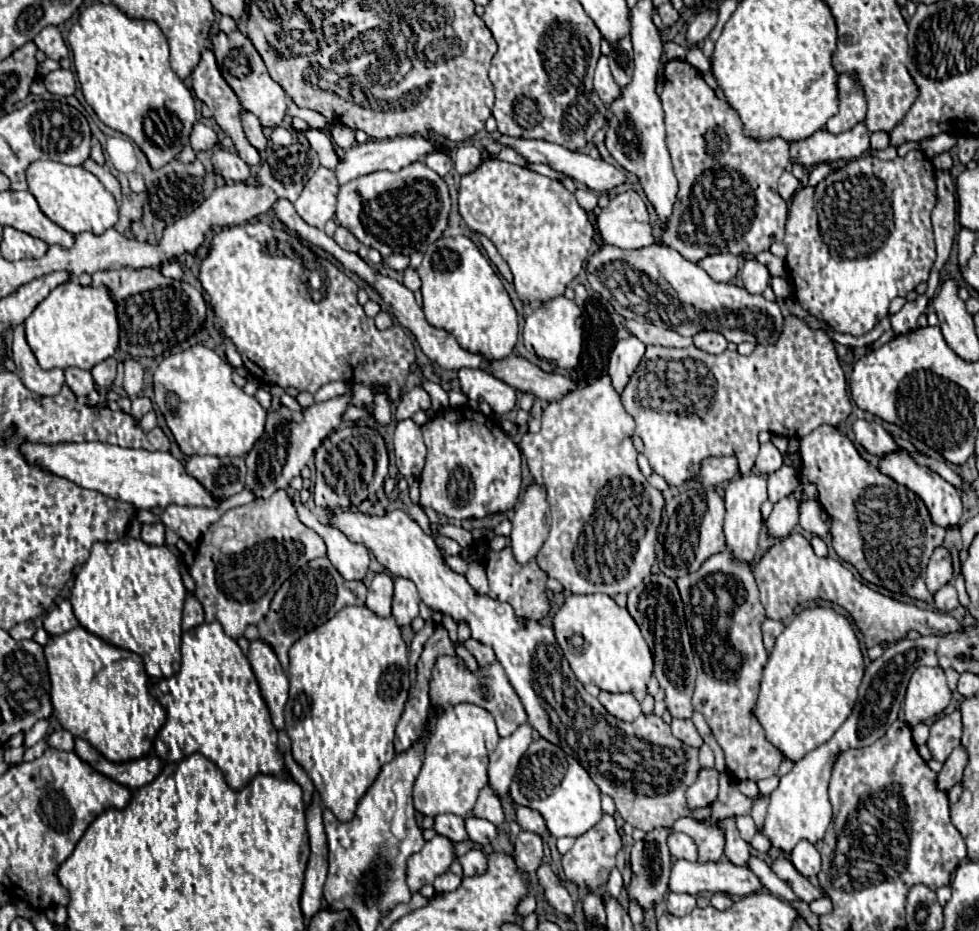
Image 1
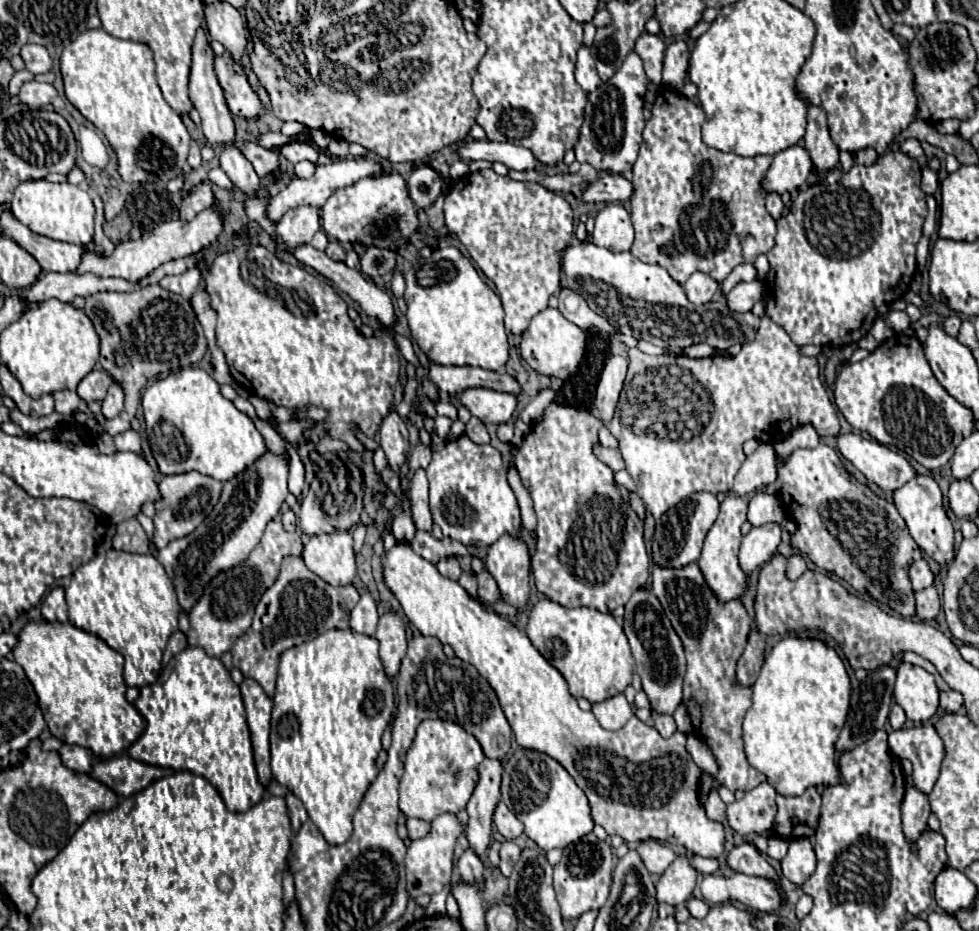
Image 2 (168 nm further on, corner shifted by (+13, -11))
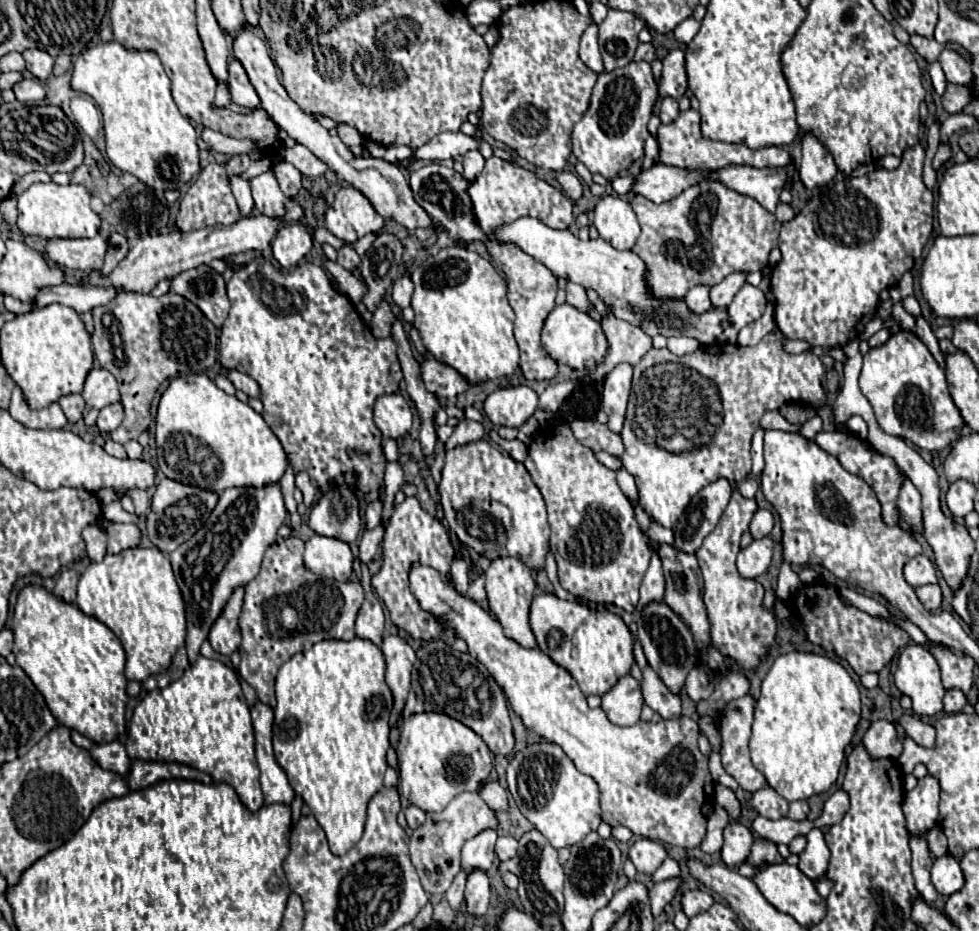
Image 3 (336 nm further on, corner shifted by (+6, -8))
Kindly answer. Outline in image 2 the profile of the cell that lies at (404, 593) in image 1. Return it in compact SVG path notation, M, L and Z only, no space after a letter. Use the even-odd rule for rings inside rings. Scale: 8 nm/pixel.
M390 610L380 616L376 638L380 642L380 658L384 662L386 674L394 676L406 654L406 626L398 612Z

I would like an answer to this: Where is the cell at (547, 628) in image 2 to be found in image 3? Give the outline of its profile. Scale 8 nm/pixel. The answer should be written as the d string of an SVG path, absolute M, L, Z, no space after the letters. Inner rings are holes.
M537 593L531 601L529 623L531 623L531 631L537 639L539 649L545 655L549 655L559 667L567 669L585 695L605 695L619 681L619 677L629 673L629 669L635 661L631 631L623 623L623 619L613 613L601 613L601 611L593 611L589 607L583 607L579 603L573 603L573 601L563 601L563 599L557 599L557 595L553 595L553 593Z

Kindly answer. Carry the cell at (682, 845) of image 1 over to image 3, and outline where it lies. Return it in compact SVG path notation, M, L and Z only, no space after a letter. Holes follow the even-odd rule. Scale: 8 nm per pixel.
M637 839L629 847L629 859L637 867L637 871L645 875L655 873L655 869L665 861L665 857L667 857L667 851L651 839Z

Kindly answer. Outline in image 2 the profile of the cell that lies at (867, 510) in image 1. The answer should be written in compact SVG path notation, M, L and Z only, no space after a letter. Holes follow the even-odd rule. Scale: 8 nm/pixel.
M820 444L812 450L794 450L792 456L782 466L778 466L778 478L766 490L782 496L784 508L798 524L796 534L792 534L792 544L798 548L798 552L806 554L818 568L824 568L826 572L832 572L838 578L846 580L856 592L872 596L904 618L914 616L914 590L908 578L908 566L922 556L922 550L910 536L908 526L896 506L886 498L876 496L866 484L858 482L844 468L834 448Z

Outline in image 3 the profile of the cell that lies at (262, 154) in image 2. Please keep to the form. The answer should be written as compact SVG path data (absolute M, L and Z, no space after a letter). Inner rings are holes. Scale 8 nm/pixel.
M287 161L273 163L273 171L275 171L275 177L279 181L279 187L281 187L283 195L287 199L297 199L299 193L301 193L301 179L303 179L303 175Z

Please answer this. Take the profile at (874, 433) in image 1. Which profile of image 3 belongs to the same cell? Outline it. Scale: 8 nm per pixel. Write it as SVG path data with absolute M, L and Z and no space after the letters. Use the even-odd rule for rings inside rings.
M905 479L903 487L901 487L901 493L897 500L897 506L903 519L907 521L907 525L911 527L913 533L923 533L923 511L921 508L921 494L915 485Z

